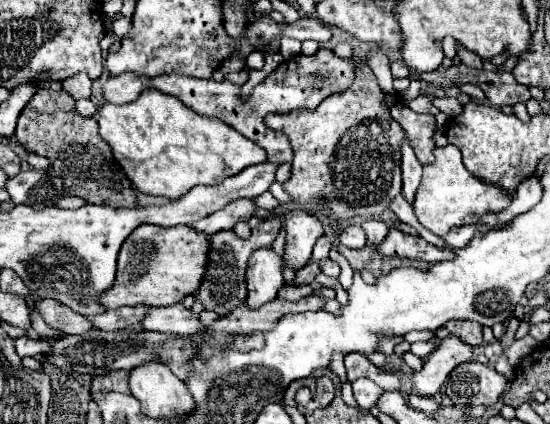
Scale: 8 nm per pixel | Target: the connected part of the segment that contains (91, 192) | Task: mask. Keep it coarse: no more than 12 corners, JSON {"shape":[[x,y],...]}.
{"shape":[[38,89],[18,118],[22,148],[50,160],[72,196],[136,208],[94,118]]}

